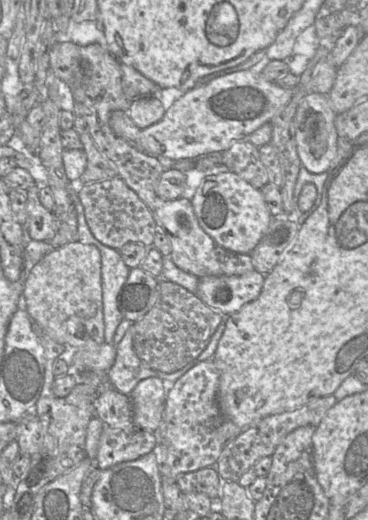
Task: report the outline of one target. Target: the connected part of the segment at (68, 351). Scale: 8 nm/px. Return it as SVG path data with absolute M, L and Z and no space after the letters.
M107 342L83 347L66 346L58 357L64 359L72 370L108 371L115 361L116 348Z

